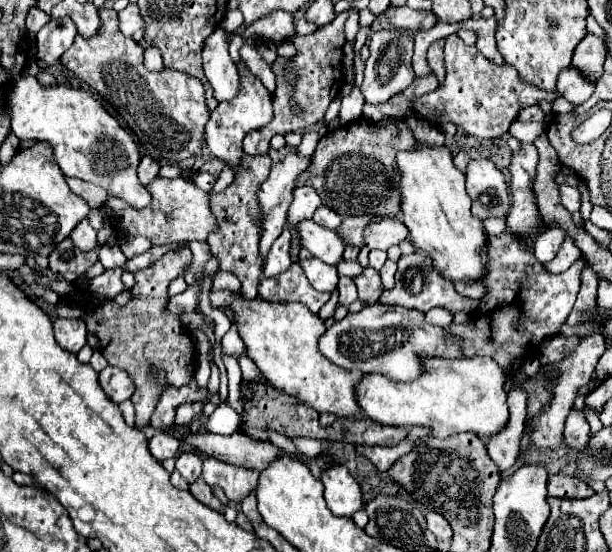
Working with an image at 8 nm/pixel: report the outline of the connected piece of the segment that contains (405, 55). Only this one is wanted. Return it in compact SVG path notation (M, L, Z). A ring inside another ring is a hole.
M376 31L370 37L370 59L366 61L362 95L368 103L380 105L386 103L392 95L404 91L416 79L412 71L412 39L410 35L398 35L398 31Z

